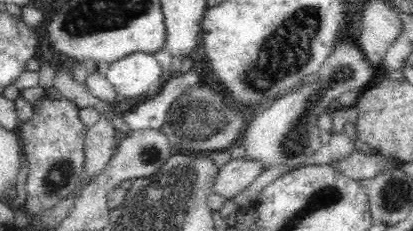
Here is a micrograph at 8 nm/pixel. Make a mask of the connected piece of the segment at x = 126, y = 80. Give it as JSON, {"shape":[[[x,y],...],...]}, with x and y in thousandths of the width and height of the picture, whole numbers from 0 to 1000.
{"shape":[[[322,216],[312,225],[312,234],[278,251],[274,268],[259,273],[257,264],[247,264],[240,286],[242,303],[247,303],[247,312],[259,325],[259,338],[281,372],[286,403],[308,429],[346,411],[358,381],[366,381],[366,372],[390,338],[390,320],[400,320],[395,286],[390,286],[385,260],[375,251],[370,221],[351,216]]]}

